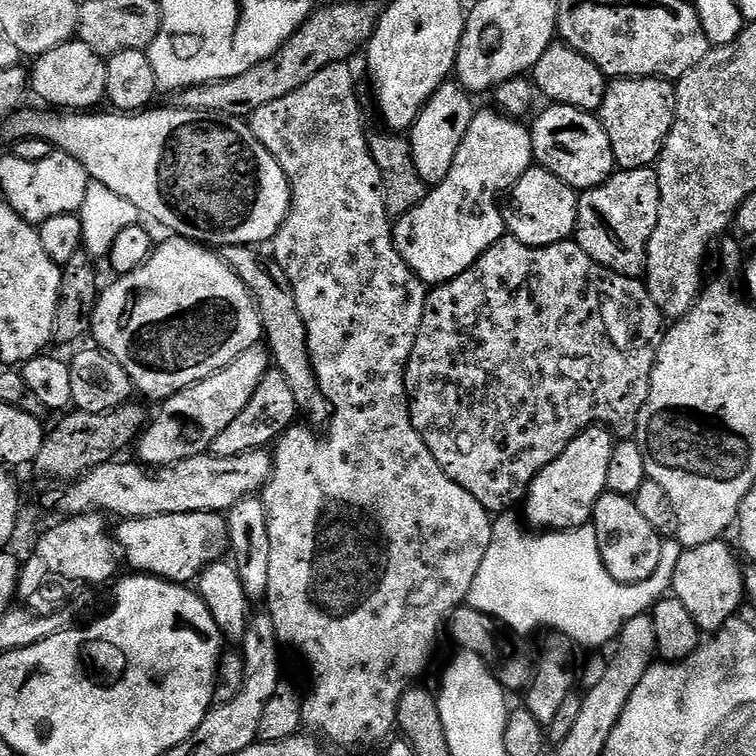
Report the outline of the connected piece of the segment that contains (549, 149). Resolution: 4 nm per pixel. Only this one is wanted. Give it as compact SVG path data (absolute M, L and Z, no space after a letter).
M550 104L546 107L548 108L530 126L535 163L550 170L578 192L604 184L617 167L613 144L599 117L595 113L565 104Z

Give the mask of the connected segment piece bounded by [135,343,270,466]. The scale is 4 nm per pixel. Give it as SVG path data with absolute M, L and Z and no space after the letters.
M263 343L255 344L242 350L242 354L238 354L238 358L227 364L222 370L210 374L206 379L190 385L189 388L178 394L169 396L159 405L160 413L153 420L151 417L150 423L145 427L135 445L136 452L140 455L137 456L139 463L145 466L163 466L182 462L186 458L205 455L218 438L218 434L222 434L222 430L226 430L226 426L230 426L230 422L234 422L234 418L238 418L238 414L242 414L242 410L246 410L246 402L250 402L250 398L254 398L254 390L258 390L258 386L263 382L264 376L269 370L270 353L267 347Z

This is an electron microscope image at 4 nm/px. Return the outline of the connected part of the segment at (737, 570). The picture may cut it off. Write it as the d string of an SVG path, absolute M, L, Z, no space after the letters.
M721 539L710 543L703 543L693 549L685 549L675 567L674 578L672 579L671 591L675 599L680 600L694 618L700 630L706 634L715 634L737 613L735 612L744 604L746 594L744 591L743 569L738 566L735 556L728 545Z

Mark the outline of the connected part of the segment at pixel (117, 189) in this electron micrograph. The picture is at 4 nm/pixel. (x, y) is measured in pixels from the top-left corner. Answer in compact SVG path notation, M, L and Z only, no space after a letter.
M175 106L155 108L153 107L151 110L145 110L139 114L111 114L112 116L61 114L56 110L44 110L48 112L21 110L3 121L4 132L9 136L9 141L12 142L25 140L26 138L42 138L46 142L50 142L53 149L64 152L70 158L82 162L82 166L87 170L92 180L102 182L102 186L114 190L114 194L126 198L126 202L134 202L134 206L138 206L138 210L147 219L149 216L150 219L157 220L162 227L169 228L172 231L169 233L175 234L177 237L194 240L205 246L217 246L216 244L220 244L219 246L267 245L282 226L282 222L288 217L288 207L292 205L292 188L288 185L288 179L282 170L282 166L273 158L270 150L266 150L266 146L262 146L262 142L258 142L258 138L254 138L251 127L243 119L234 116L209 116L207 112L195 112L194 110L186 110Z

